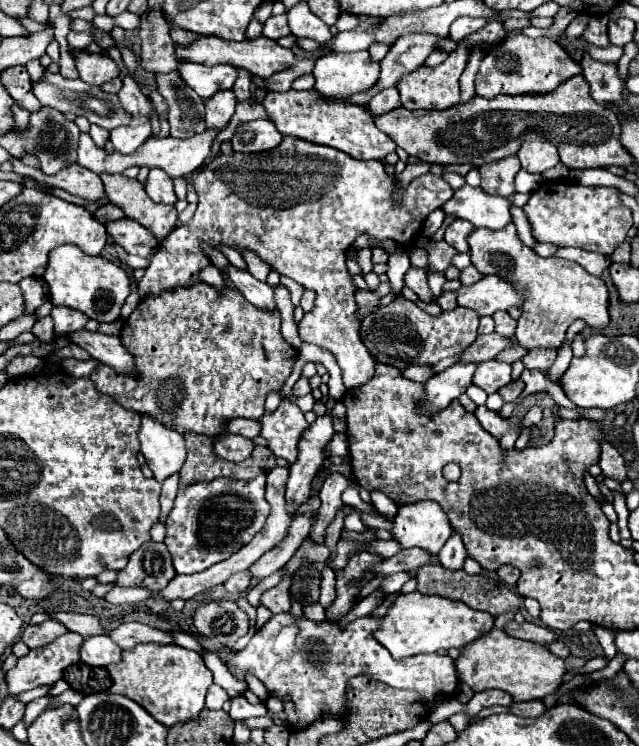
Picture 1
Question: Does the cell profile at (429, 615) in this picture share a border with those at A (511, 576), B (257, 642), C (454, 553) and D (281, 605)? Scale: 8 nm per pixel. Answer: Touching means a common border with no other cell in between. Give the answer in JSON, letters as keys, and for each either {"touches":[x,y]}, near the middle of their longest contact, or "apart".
{"A":"apart","B":{"touches":[390,652]},"C":"apart","D":"apart"}

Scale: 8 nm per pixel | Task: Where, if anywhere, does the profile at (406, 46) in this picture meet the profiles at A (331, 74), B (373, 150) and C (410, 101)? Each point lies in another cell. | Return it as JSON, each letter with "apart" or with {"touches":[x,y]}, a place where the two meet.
{"A":{"touches":[370,87]},"B":{"touches":[353,103]},"C":{"touches":[408,73]}}

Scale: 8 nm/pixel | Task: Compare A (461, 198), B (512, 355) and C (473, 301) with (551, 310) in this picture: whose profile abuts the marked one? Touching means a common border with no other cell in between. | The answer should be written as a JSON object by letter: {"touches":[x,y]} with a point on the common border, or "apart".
{"A":{"touches":[494,229]},"B":{"touches":[523,346]},"C":{"touches":[511,283]}}

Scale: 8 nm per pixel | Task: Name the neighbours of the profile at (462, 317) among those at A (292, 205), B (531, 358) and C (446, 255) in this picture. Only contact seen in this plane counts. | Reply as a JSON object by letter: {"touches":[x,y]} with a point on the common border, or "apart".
{"A":{"touches":[364,343]},"B":"apart","C":"apart"}

